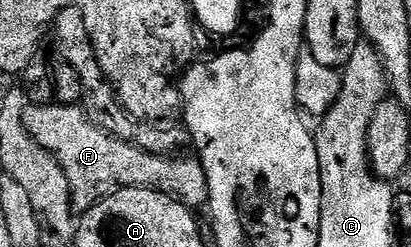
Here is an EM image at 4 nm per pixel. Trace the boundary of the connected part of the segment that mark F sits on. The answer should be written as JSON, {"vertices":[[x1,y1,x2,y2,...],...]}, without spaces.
{"vertices":[[30,104,23,114,23,123,31,139,63,167,73,196,73,208,78,214,85,213,119,189,150,189,194,211,200,210,200,205,202,208,209,200,207,175,196,156,185,158,185,155,148,153,146,149,105,132,84,108,77,105]]}

